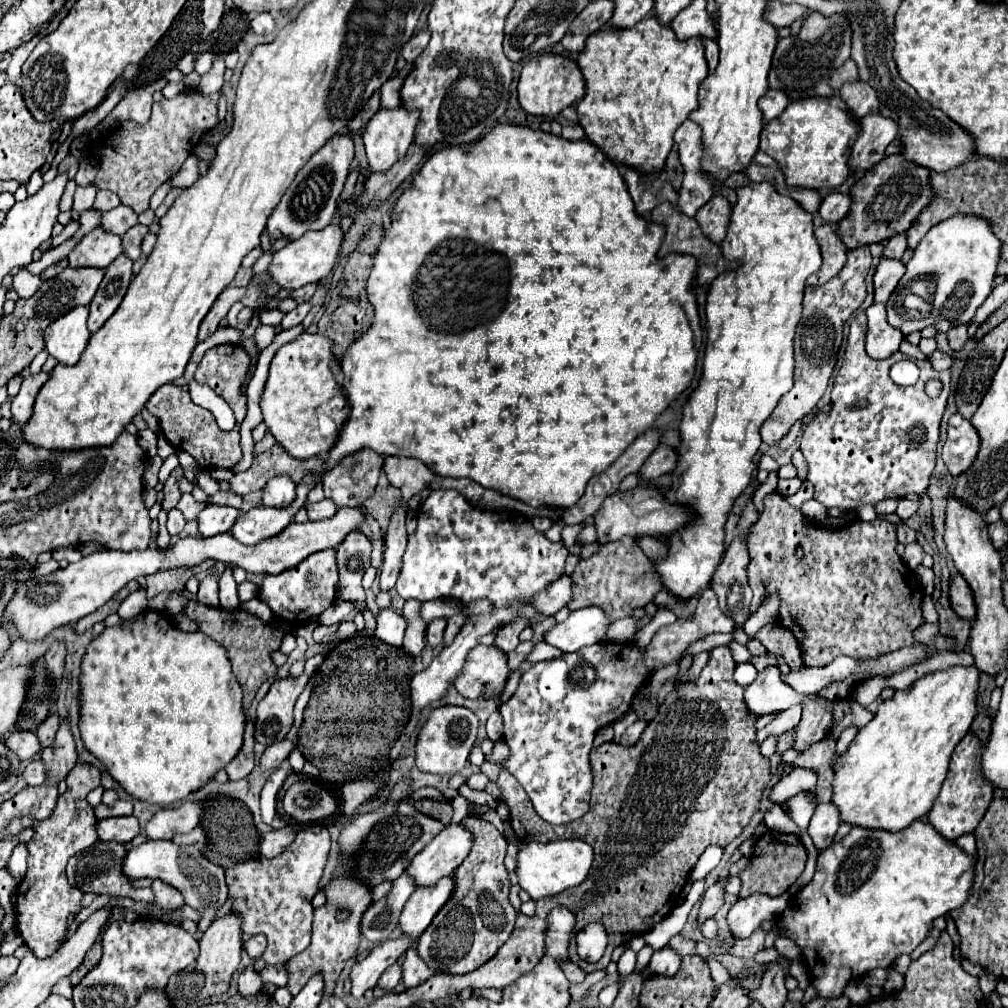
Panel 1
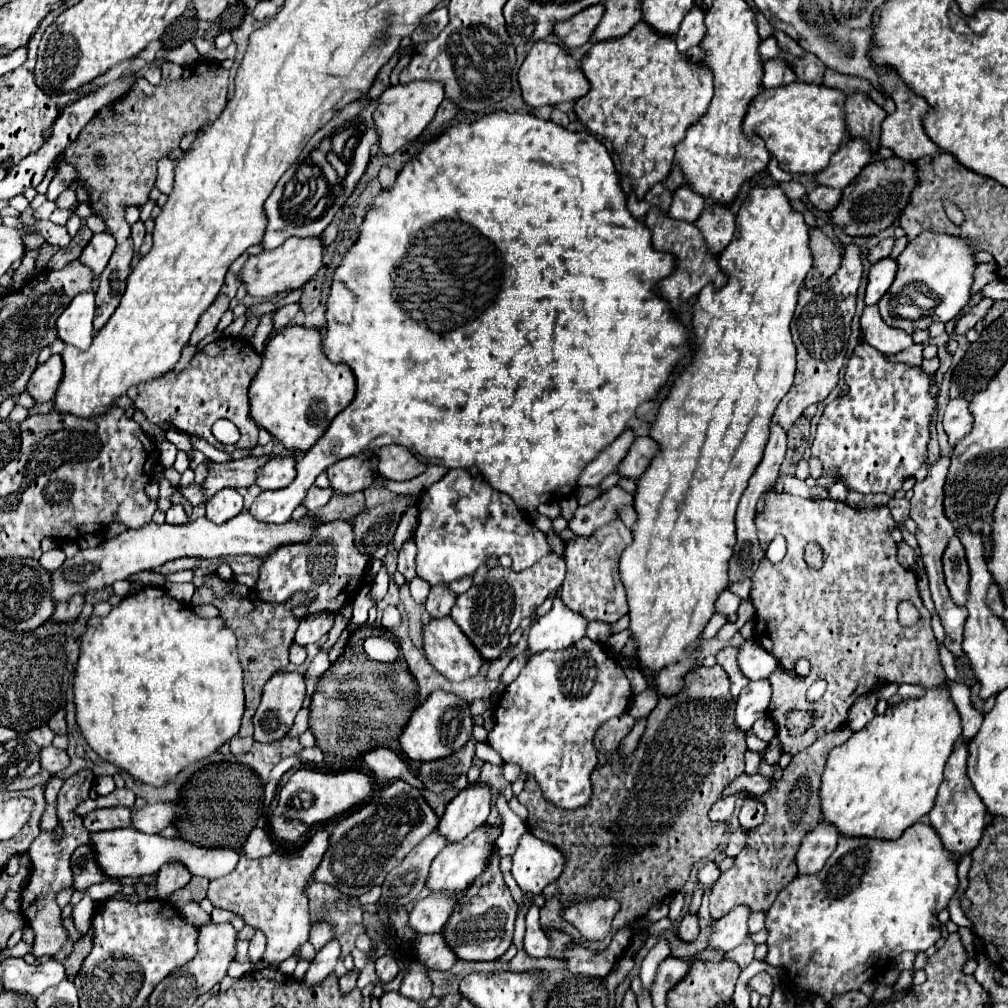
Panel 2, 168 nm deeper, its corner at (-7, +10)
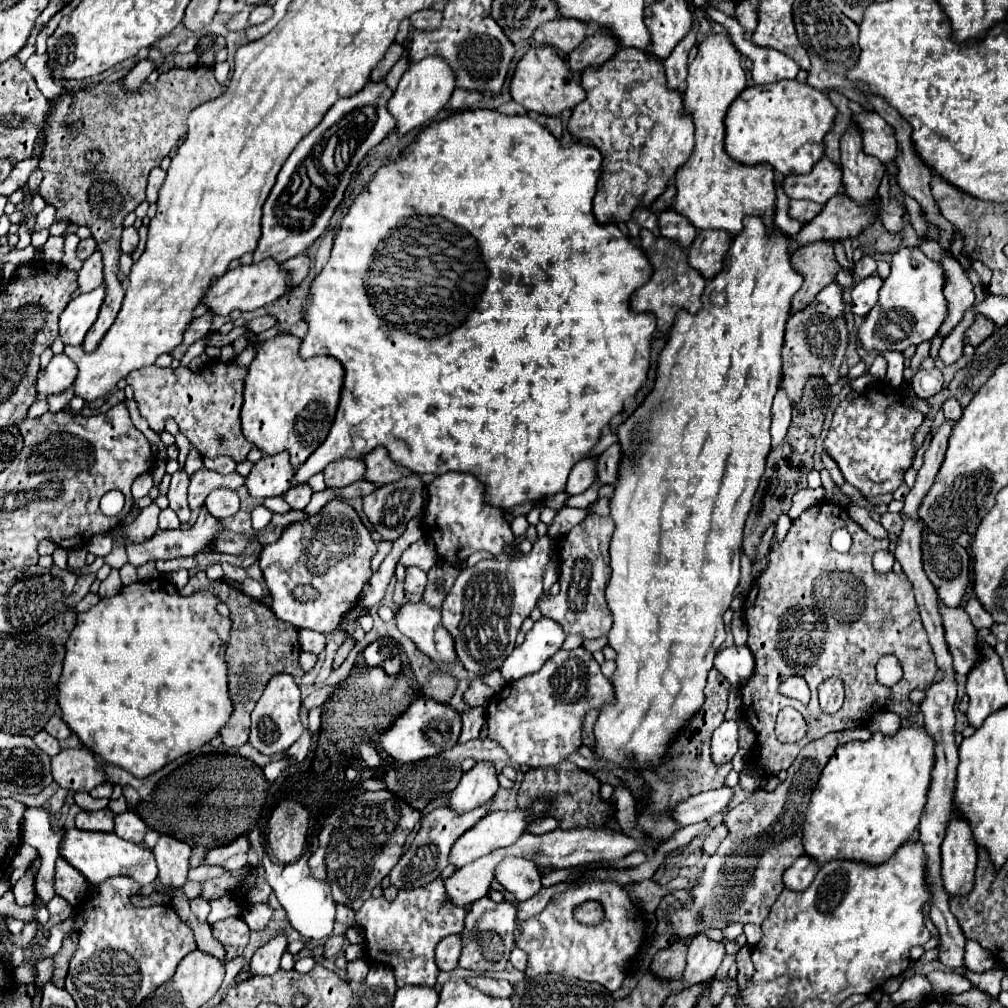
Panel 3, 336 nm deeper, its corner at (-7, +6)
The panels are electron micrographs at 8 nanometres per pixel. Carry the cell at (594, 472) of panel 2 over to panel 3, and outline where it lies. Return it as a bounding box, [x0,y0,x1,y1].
[566,457,596,495]

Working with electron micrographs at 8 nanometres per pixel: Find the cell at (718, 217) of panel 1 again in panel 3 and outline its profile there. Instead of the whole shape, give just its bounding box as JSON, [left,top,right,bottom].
[688,231,732,279]

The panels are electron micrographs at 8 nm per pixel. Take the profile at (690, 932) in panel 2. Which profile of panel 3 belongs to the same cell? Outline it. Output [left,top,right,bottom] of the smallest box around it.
[650,941,686,981]

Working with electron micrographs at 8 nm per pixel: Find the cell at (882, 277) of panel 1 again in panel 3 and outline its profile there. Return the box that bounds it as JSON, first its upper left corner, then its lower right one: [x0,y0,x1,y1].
[850,275,882,317]

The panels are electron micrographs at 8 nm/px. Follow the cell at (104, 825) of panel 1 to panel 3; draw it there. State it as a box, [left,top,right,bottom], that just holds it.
[76,809,114,831]

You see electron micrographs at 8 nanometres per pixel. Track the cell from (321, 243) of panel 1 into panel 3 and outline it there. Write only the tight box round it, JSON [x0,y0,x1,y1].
[202,259,290,317]

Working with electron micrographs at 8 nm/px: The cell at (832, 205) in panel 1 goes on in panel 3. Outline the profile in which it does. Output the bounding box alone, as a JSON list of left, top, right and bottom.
[788,201,822,223]

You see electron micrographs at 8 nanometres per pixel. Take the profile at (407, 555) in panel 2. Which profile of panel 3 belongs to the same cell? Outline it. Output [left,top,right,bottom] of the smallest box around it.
[404,567,426,597]

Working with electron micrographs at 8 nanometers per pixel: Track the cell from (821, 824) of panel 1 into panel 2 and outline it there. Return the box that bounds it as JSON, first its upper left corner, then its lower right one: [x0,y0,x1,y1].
[796,821,840,875]

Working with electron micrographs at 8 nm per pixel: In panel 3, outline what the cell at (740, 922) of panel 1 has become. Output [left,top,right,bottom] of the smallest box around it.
[682,935,724,987]

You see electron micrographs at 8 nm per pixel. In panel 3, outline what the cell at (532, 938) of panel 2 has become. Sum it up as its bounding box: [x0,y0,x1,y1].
[510,947,528,971]

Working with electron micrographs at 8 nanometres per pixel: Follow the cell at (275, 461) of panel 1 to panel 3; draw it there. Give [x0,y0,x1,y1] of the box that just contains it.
[188,469,244,509]

